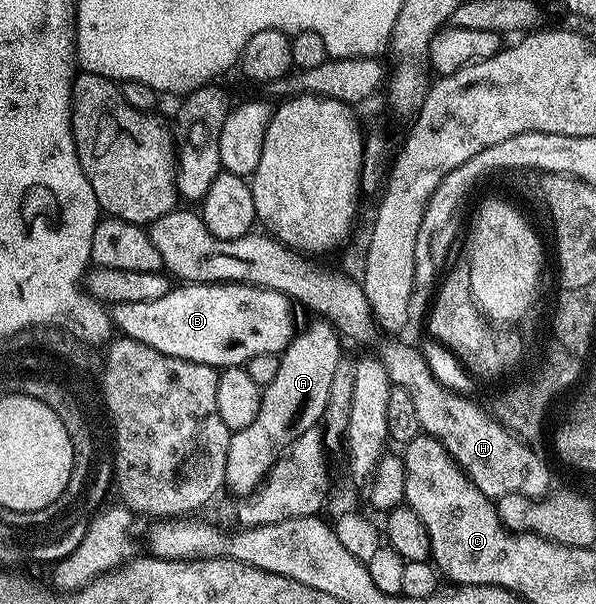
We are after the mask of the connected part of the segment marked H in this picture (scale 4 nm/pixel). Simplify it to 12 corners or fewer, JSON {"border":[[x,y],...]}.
{"border":[[412,344],[377,362],[422,431],[480,493],[537,499],[550,471],[487,408],[449,391]]}

